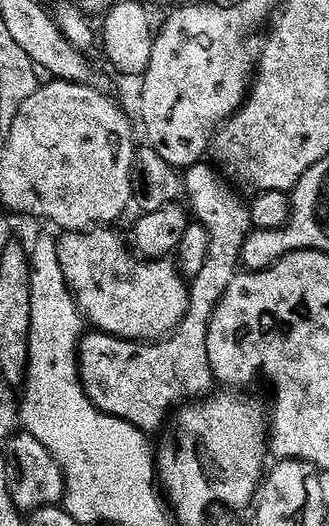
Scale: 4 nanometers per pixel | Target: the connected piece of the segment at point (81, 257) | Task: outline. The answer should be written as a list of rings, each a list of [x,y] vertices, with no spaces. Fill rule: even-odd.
[[[100,227],[87,232],[67,231],[57,241],[57,259],[61,259],[61,271],[70,287],[79,311],[91,321],[100,333],[120,337],[123,341],[158,341],[172,333],[183,322],[193,293],[187,290],[184,274],[171,259],[138,259],[129,246],[126,236],[114,233],[114,228]]]

